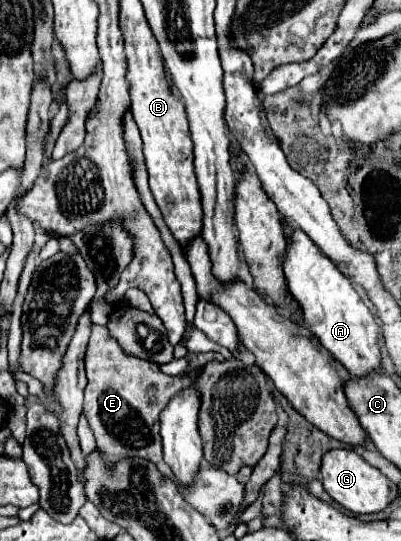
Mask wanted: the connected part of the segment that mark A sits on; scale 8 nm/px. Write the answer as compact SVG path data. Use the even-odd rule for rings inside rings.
M295 228L285 236L281 262L289 292L301 304L305 324L323 348L327 348L353 376L363 376L363 372L379 368L381 352L377 346L377 324L371 310L351 284L351 278L345 276L329 256L323 256L319 246L311 242L301 228Z

